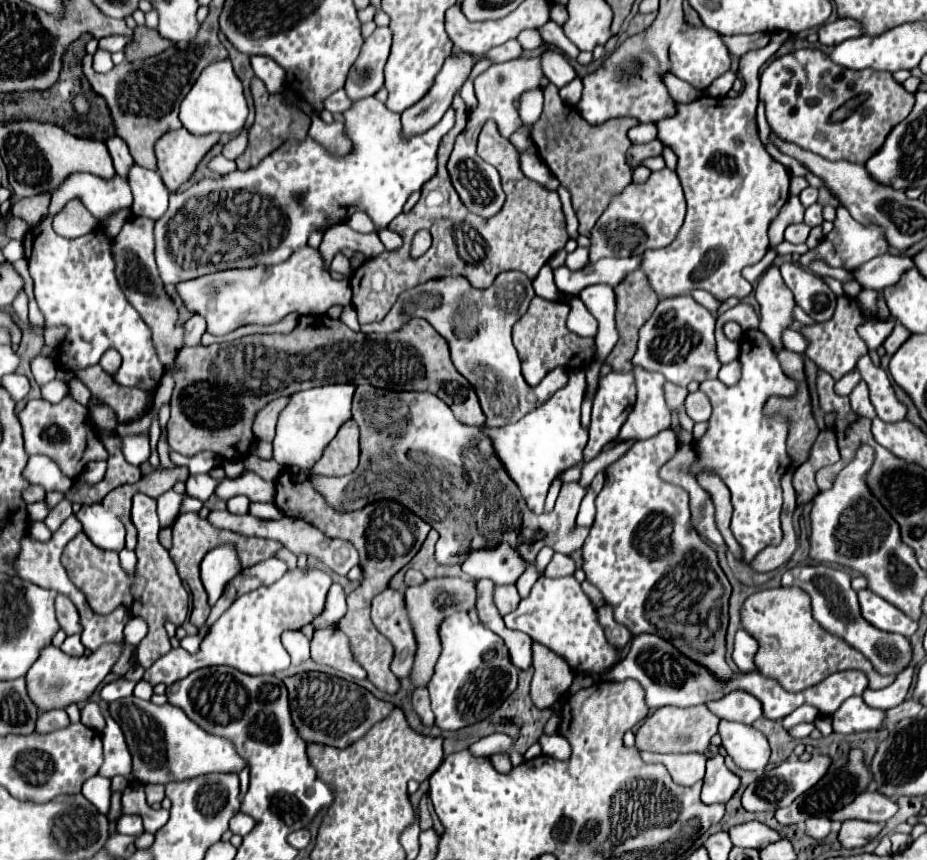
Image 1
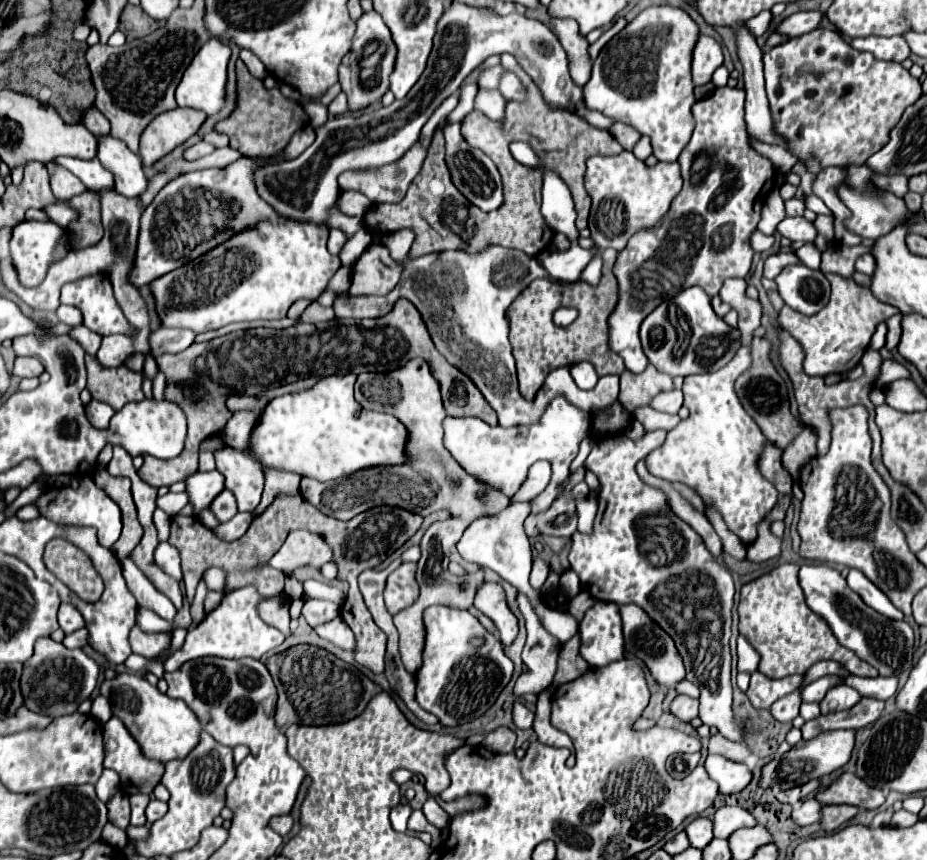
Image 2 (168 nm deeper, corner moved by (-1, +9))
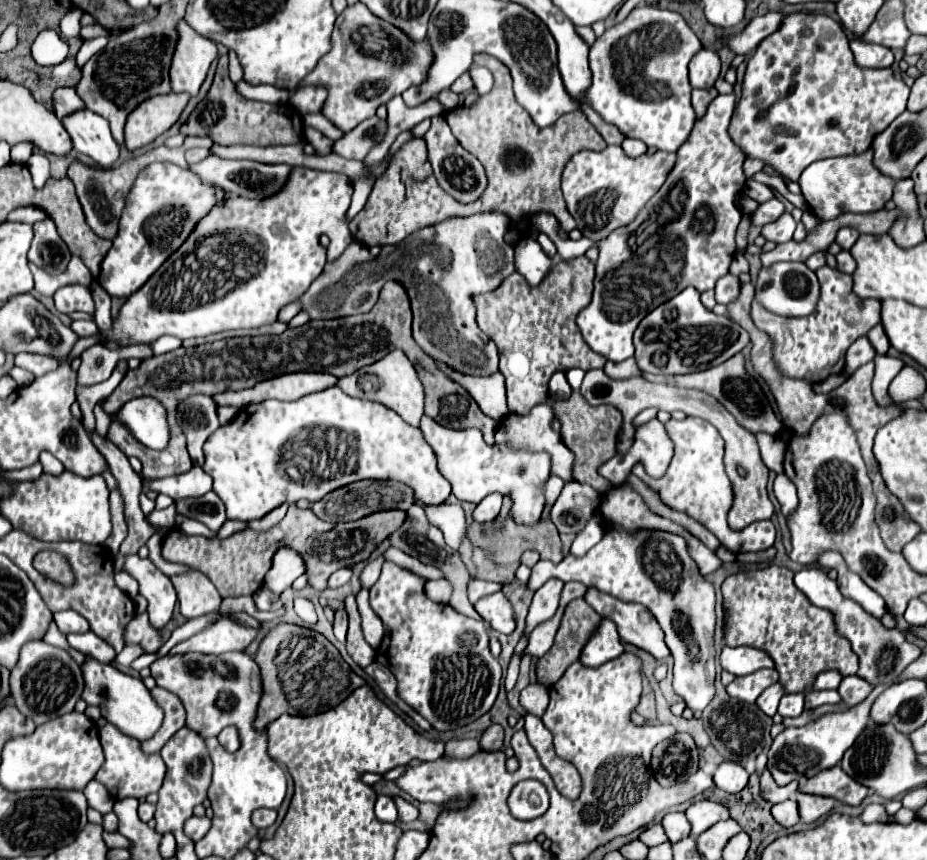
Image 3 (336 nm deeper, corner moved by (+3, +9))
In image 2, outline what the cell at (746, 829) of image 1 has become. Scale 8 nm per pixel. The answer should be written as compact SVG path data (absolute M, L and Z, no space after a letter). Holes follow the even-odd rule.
M720 807L714 815L714 835L730 837L742 827L756 827L756 819L742 807Z

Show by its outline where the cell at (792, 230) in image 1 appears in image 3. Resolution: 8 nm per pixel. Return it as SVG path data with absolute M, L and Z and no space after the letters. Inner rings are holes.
M782 213L774 223L764 225L762 231L760 231L760 235L762 235L766 241L786 243L786 241L792 239L794 229L796 229L796 221L792 219L792 215L790 215L790 213Z

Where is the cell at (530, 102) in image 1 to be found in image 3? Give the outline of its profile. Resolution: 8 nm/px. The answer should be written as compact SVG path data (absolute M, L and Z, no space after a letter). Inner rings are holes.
M472 65L472 67L468 69L468 73L470 73L470 79L472 79L474 89L476 89L478 93L488 93L488 91L492 89L494 77L492 77L492 73L490 73L488 69L478 67L478 65Z

